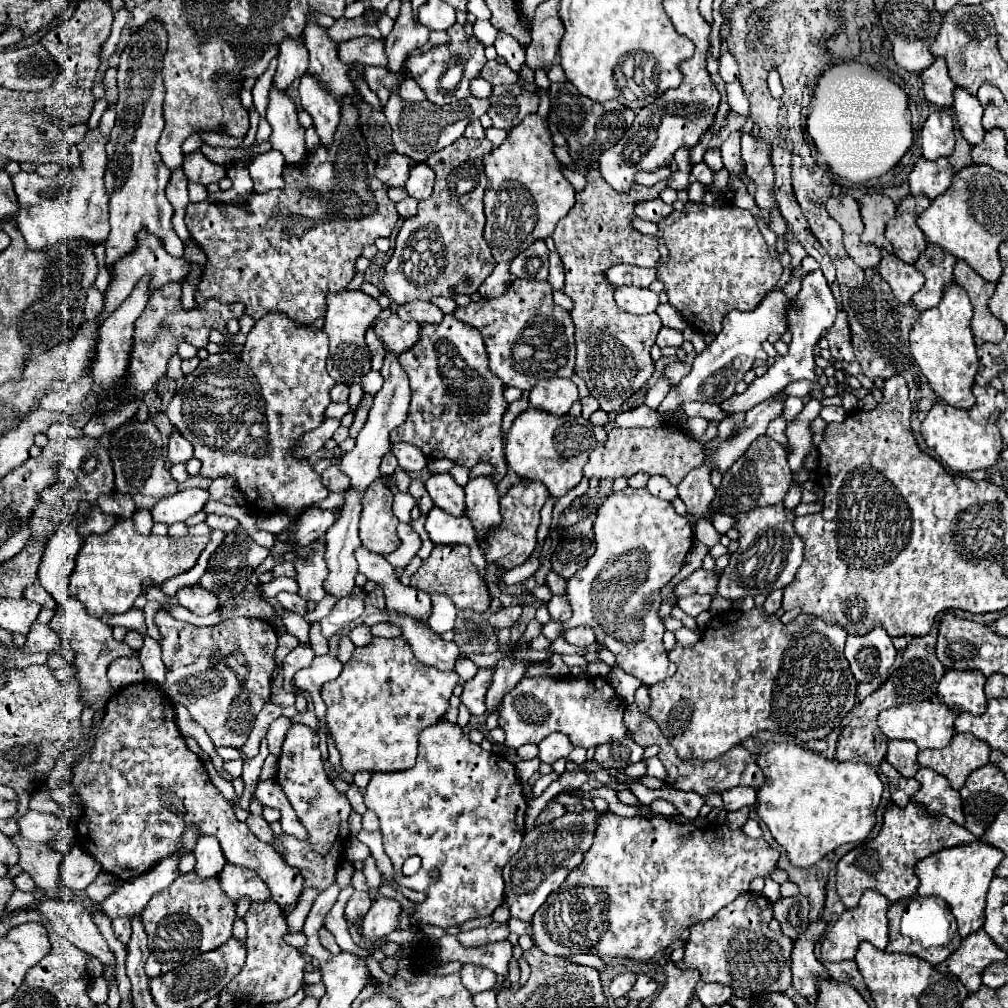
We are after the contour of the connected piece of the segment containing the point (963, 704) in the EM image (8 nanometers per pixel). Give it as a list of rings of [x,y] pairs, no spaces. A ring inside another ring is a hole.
[[[945,671],[937,687],[937,697],[957,711],[983,715],[987,709],[987,697],[983,693],[985,681],[985,675],[979,671]]]

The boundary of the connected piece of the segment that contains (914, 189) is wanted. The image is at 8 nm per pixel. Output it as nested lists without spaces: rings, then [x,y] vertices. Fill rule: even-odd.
[[[921,157],[909,173],[911,195],[925,195],[929,199],[935,199],[951,187],[951,179],[953,169],[947,159],[927,161]]]

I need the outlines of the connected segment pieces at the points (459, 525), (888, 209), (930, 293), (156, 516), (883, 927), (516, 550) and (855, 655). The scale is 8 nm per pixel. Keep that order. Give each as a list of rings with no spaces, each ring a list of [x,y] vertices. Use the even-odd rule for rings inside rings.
[[[433,507],[427,515],[425,529],[427,529],[433,543],[443,543],[443,545],[465,543],[471,549],[477,547],[475,529],[473,529],[471,519],[467,515],[455,517],[451,513],[447,513],[445,509]]]
[[[865,195],[861,201],[861,217],[865,223],[865,231],[861,235],[861,239],[865,243],[871,243],[879,249],[885,249],[887,253],[893,253],[891,243],[885,239],[885,225],[887,221],[895,215],[897,205],[885,197],[885,195]]]
[[[929,245],[925,253],[919,255],[919,261],[915,261],[915,267],[925,277],[925,285],[913,297],[913,305],[917,311],[927,311],[939,305],[945,287],[953,283],[955,263],[957,259],[951,253],[945,253],[935,245]]]
[[[185,489],[171,497],[159,499],[151,507],[151,517],[155,523],[165,523],[165,525],[171,525],[175,521],[185,521],[187,517],[201,511],[207,499],[209,493],[203,489]]]
[[[867,889],[859,901],[857,907],[853,909],[845,909],[845,913],[837,919],[837,923],[831,927],[831,931],[827,933],[825,941],[821,943],[821,957],[825,961],[847,961],[847,959],[855,959],[857,947],[861,941],[869,941],[873,943],[877,949],[885,949],[889,937],[887,937],[887,909],[889,909],[889,901],[879,895],[873,889]]]
[[[521,479],[501,497],[501,517],[503,519],[489,535],[489,543],[491,543],[487,551],[489,561],[497,563],[501,569],[513,569],[527,561],[527,557],[537,545],[537,529],[541,523],[539,511],[547,499],[549,499],[547,489],[543,489],[543,485],[539,485],[539,481],[533,481],[533,479]]]
[[[875,627],[867,635],[849,635],[845,645],[845,657],[851,665],[851,671],[857,681],[873,681],[879,675],[885,675],[895,661],[895,647],[891,637],[883,627]]]

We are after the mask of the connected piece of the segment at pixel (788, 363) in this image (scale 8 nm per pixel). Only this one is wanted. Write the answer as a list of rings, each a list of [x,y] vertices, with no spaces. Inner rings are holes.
[[[813,271],[813,273],[805,275],[803,281],[801,281],[801,291],[797,293],[791,309],[787,309],[787,329],[793,335],[791,345],[789,345],[789,353],[787,355],[777,355],[773,367],[769,367],[765,375],[757,377],[753,383],[749,384],[747,391],[743,391],[741,395],[733,395],[731,399],[719,403],[723,413],[727,417],[731,417],[735,413],[747,413],[755,405],[759,405],[765,399],[769,399],[769,397],[777,395],[779,391],[783,391],[789,383],[795,383],[795,381],[801,381],[801,379],[809,379],[811,383],[817,383],[819,377],[815,373],[815,369],[817,369],[817,365],[815,365],[815,347],[821,339],[821,333],[827,331],[833,325],[835,315],[837,315],[837,303],[835,303],[835,297],[833,297],[833,293],[829,289],[829,283],[823,277],[823,273]]]

